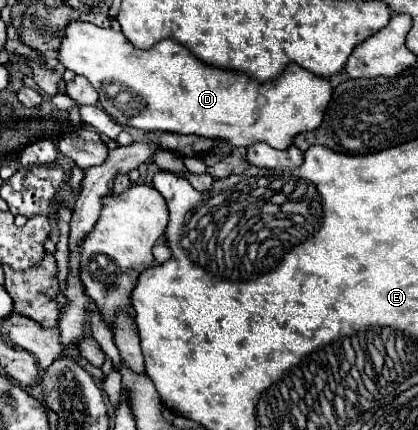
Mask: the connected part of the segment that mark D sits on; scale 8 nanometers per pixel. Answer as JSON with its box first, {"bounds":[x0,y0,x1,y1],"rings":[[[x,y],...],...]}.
{"bounds":[58,21,332,149],"rings":[[[70,21],[66,25],[58,49],[58,61],[76,75],[86,77],[98,91],[102,109],[124,127],[136,127],[142,131],[160,129],[186,135],[192,133],[206,139],[220,137],[228,139],[234,147],[248,147],[252,143],[264,141],[276,149],[286,149],[292,143],[294,135],[302,131],[312,131],[322,123],[322,115],[332,97],[332,87],[328,79],[318,77],[296,63],[290,63],[280,79],[270,83],[258,83],[254,79],[248,81],[248,77],[242,73],[222,71],[204,65],[202,61],[192,57],[192,53],[184,45],[176,41],[164,39],[158,41],[158,45],[142,51],[138,47],[132,47],[122,31],[112,27],[102,29],[94,23],[84,21]]]}

